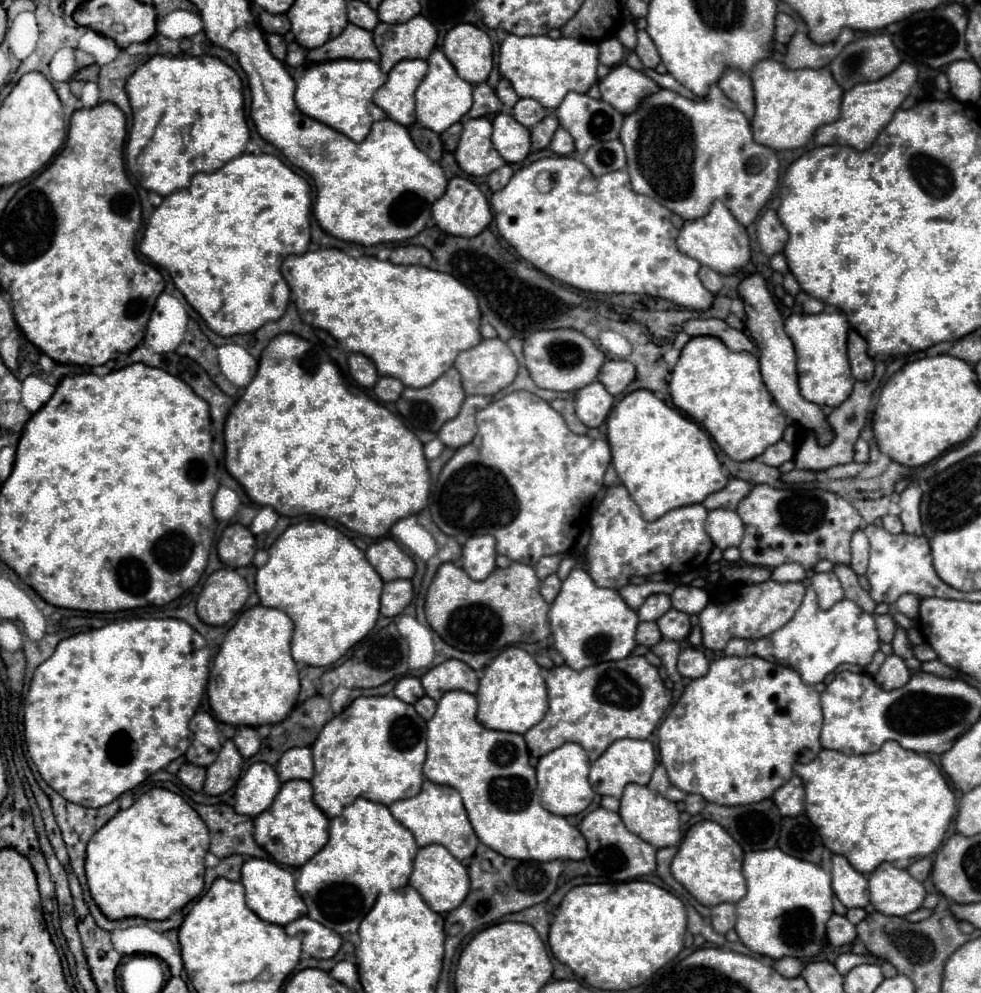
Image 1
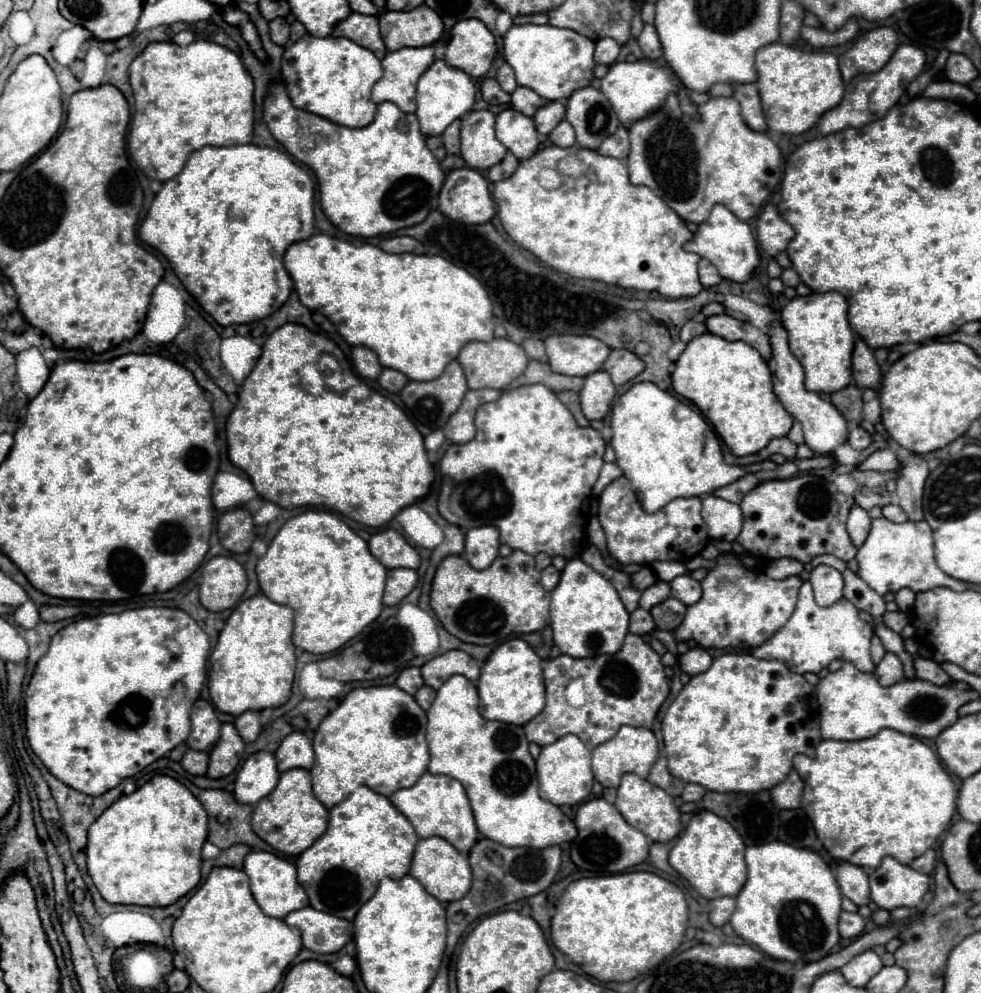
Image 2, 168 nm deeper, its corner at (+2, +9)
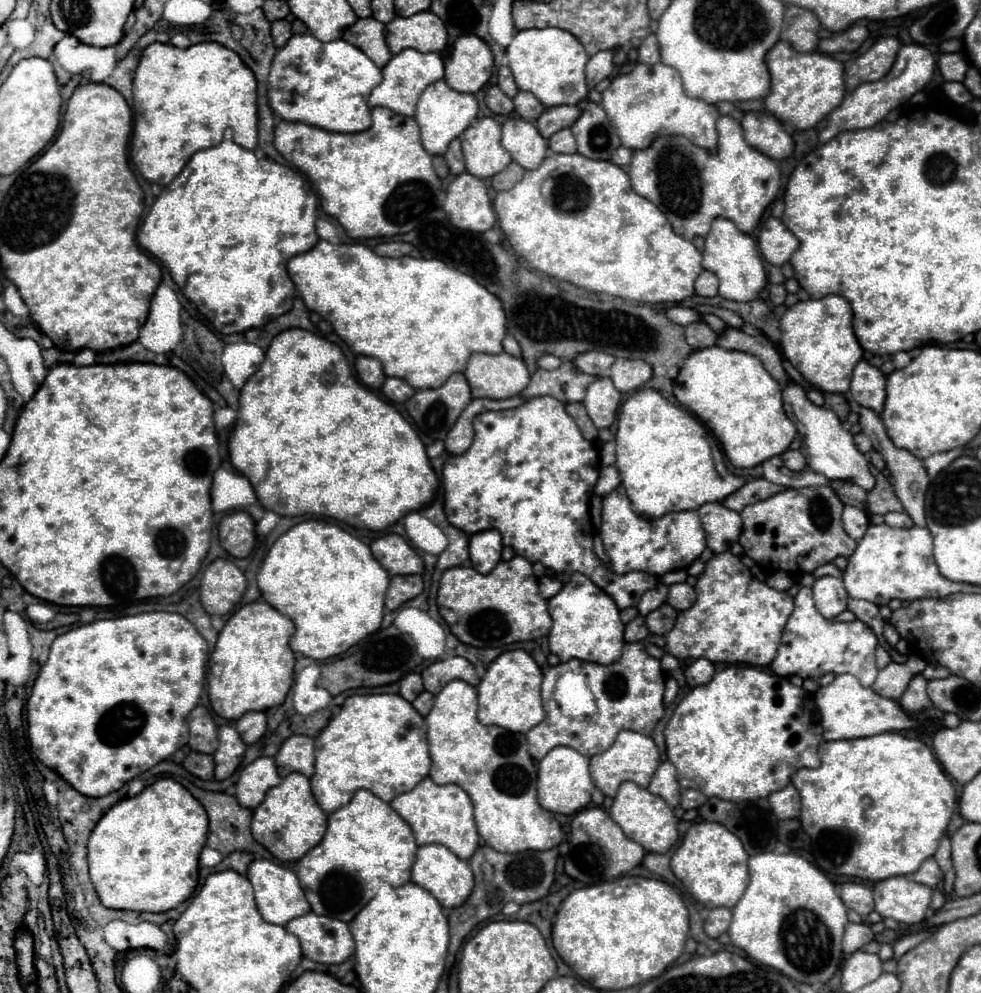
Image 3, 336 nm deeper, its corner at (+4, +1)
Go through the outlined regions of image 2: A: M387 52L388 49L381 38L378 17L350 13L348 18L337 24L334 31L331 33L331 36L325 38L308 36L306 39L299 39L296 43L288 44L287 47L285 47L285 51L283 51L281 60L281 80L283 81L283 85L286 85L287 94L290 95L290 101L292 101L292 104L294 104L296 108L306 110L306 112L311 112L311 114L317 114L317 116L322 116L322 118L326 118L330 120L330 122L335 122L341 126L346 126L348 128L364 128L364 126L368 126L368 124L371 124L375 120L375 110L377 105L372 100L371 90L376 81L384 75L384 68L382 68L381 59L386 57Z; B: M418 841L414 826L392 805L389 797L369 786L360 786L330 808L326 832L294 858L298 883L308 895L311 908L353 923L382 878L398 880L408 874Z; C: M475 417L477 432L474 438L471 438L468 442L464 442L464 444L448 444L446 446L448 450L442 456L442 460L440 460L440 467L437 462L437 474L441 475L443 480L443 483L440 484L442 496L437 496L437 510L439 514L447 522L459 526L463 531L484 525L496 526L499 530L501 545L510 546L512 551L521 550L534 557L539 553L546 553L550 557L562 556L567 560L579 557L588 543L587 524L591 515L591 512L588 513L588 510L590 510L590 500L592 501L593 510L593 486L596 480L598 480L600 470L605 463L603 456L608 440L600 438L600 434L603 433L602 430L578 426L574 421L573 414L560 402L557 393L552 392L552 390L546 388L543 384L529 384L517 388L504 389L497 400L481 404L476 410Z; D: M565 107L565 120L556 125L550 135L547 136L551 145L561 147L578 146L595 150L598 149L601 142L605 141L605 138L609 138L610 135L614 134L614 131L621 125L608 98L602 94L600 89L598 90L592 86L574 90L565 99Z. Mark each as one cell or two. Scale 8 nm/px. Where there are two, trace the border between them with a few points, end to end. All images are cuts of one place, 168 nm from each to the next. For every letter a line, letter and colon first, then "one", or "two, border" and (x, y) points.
A: two, border (330, 36), (348, 37), (367, 47), (380, 59)
B: one
C: one
D: two, border (565, 118), (573, 129), (574, 143), (576, 145)

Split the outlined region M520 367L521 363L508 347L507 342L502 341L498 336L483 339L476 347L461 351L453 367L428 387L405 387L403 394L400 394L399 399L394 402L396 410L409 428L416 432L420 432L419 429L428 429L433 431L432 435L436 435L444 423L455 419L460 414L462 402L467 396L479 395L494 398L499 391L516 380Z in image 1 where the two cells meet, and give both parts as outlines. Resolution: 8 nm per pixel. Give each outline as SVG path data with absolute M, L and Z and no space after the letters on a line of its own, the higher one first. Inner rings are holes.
M496 336L492 339L483 339L472 349L461 351L453 366L460 372L461 383L466 396L479 395L494 398L499 391L504 390L516 380L521 363L508 347L507 342Z
M453 366L444 375L441 375L438 380L429 384L428 387L405 387L403 394L400 394L399 399L394 403L396 404L396 410L409 428L416 432L420 432L419 429L428 429L428 431L433 431L432 435L436 435L440 432L444 423L455 419L460 414L462 402L465 401L466 397L460 372Z

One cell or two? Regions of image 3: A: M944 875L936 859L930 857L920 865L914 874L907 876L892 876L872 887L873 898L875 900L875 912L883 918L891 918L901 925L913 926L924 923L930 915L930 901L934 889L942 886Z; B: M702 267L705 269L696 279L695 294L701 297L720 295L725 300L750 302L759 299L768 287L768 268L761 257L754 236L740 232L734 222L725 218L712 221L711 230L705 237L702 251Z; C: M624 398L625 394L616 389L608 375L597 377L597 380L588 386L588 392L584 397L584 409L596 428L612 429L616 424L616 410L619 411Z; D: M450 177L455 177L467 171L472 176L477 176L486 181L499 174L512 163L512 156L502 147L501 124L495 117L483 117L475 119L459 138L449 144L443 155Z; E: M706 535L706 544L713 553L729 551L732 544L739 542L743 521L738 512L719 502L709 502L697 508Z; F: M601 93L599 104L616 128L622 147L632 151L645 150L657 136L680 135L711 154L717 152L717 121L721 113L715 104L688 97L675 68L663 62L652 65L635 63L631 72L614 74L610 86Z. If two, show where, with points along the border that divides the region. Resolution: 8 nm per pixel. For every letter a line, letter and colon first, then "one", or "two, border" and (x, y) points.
A: two, border (908, 878), (921, 883), (933, 889)
B: two, border (705, 270), (710, 270), (717, 278), (718, 294)
C: one
D: two, border (459, 138), (462, 154), (466, 170)
E: one
F: one

